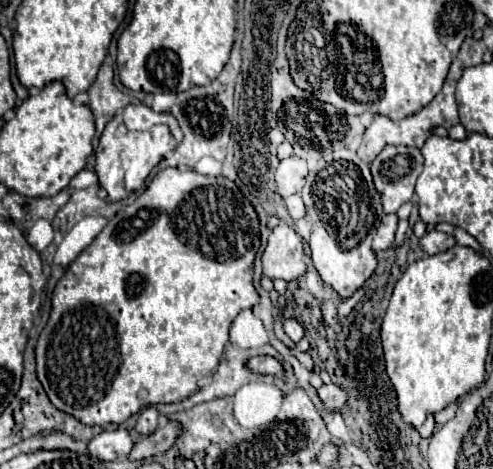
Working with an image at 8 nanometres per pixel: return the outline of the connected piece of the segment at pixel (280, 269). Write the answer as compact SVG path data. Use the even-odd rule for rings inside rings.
M286 223L270 231L268 245L262 253L262 273L270 279L284 281L294 281L306 273L302 237Z

